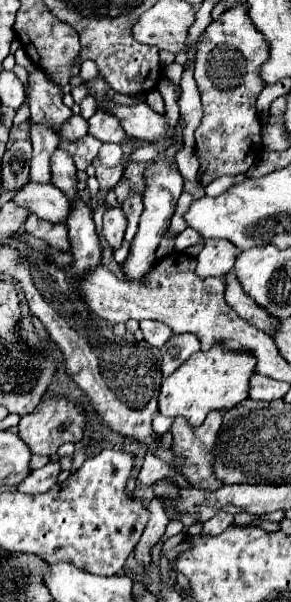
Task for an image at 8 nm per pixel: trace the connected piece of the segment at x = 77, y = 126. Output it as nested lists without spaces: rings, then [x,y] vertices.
[[[73,114],[61,128],[64,140],[79,140],[87,133],[88,122],[80,114]]]

